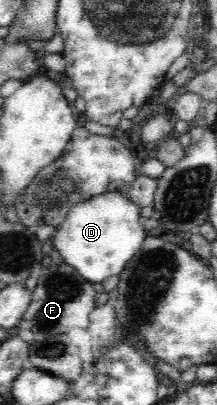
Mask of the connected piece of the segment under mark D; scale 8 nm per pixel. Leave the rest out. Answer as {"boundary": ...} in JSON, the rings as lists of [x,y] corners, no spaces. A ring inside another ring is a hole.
{"boundary":[[[107,193],[75,204],[63,222],[56,227],[52,245],[63,258],[91,284],[123,272],[127,260],[139,252],[146,235],[141,223],[140,208],[127,199],[127,194]]]}

